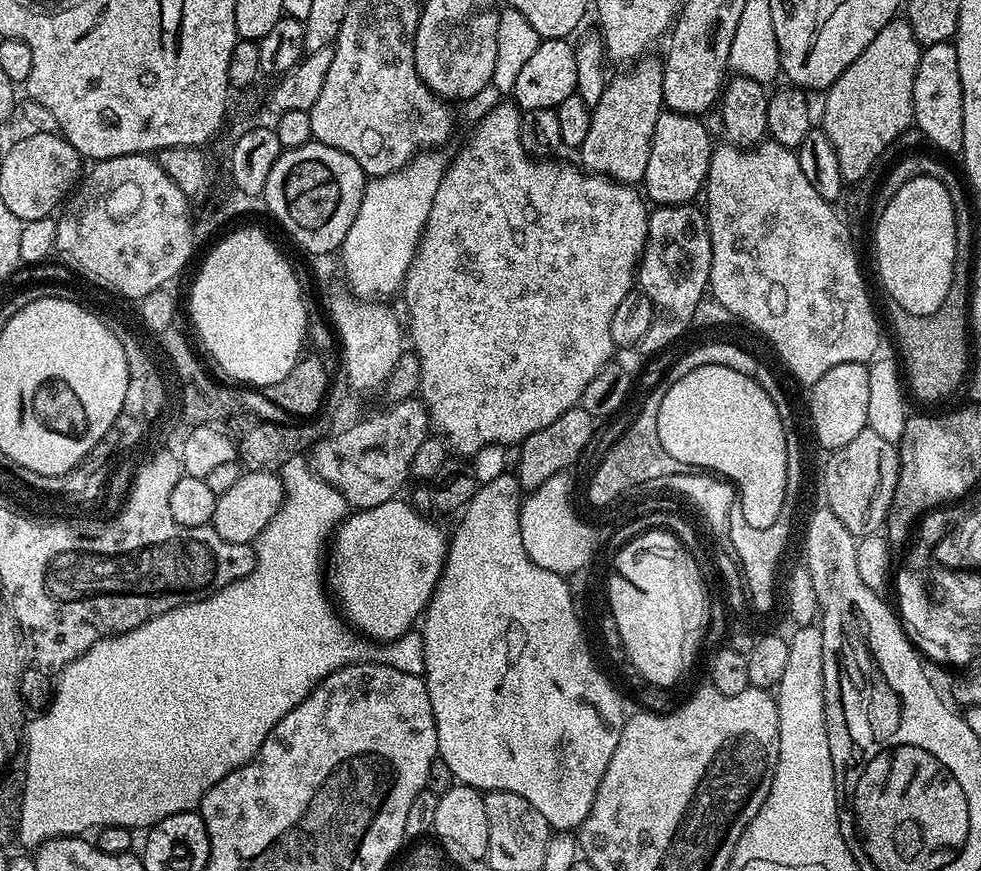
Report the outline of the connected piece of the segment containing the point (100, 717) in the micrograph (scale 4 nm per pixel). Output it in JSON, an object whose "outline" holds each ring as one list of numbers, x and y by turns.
{"outline":[[301,454,290,458,280,467,279,477,284,481,286,495,284,505,278,510,278,514,262,530,259,540,255,541,256,565,254,570,246,578,235,580,230,586,218,590,212,596,198,602,190,602,170,610,166,614,158,614,150,618,142,626,138,626,129,632,123,632,120,636,108,636,100,640,86,654,82,654,74,662,70,662,59,673,54,684,54,695,47,707,47,711,37,715,36,720,26,728,26,778,24,779,24,793,20,803,20,818,18,821,18,840,35,850,41,844,45,844,54,836,80,836,87,828,99,830,106,826,122,826,133,830,147,830,153,824,162,822,162,818,170,818,170,814,187,812,195,809,203,796,213,788,226,774,230,774,235,768,241,768,249,760,256,757,256,752,266,742,270,730,294,706,298,706,309,696,313,688,318,687,331,672,337,672,339,668,345,668,347,664,385,664,394,670,404,672,413,671,414,665,404,660,408,652,404,649,403,639,391,642,373,642,357,634,341,617,326,591,326,549,333,539,334,533,344,517,349,515,350,505,348,499,338,491,335,486,328,484,321,476,314,472,307,455]]}

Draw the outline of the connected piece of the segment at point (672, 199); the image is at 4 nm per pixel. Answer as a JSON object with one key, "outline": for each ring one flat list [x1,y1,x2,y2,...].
{"outline":[[667,110,661,112,654,126,650,162,646,162,646,174,642,181,643,191,653,205,687,204,695,201,699,192,701,195,708,178,714,147,714,141,704,122,699,116,687,116]]}

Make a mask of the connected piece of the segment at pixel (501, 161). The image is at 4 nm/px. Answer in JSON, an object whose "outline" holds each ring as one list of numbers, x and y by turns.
{"outline":[[507,103,494,105,481,118,468,145,456,157,451,157,440,179,438,194,434,194,430,218,424,227,424,235,420,237,420,247,412,259,402,289,404,304,408,307,409,320,406,320,406,324,410,329,410,344,420,360,419,399,424,401,424,407,428,410,431,427,435,431,437,428,436,432,447,441,447,447,460,458,468,458,464,456,472,456,491,444,519,445,530,434,550,426,554,418,562,418,566,410,581,403,586,386,613,359,611,319,628,292,633,291,640,257,644,254,644,244,648,240,650,208,645,197,633,185,589,172,575,163,559,164,556,158,529,156,520,137,521,109,515,103]]}

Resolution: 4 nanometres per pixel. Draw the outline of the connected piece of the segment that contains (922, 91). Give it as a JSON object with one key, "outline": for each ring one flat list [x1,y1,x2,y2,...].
{"outline":[[943,40,927,45,920,53,918,74,914,82,914,117,915,127,936,148,944,152,964,151,962,124,963,100,962,78,958,74,958,54,955,43]]}

